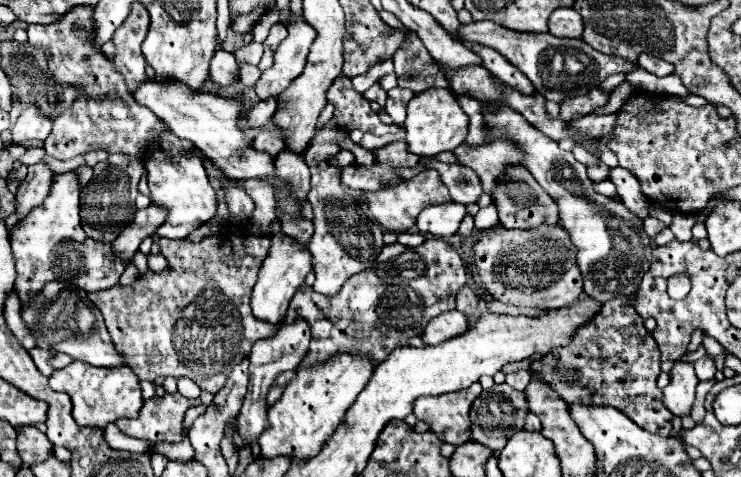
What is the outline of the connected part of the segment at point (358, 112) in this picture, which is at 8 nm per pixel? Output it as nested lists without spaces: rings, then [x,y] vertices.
[[[343,73],[333,81],[331,88],[327,90],[327,98],[329,102],[335,104],[335,118],[337,124],[345,130],[363,130],[363,132],[371,132],[377,136],[389,134],[389,132],[397,132],[395,126],[385,126],[377,114],[371,110],[369,102],[353,90],[351,82],[347,80]]]

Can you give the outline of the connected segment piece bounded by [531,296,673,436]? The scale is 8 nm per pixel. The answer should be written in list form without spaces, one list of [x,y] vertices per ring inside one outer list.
[[[627,296],[605,302],[601,312],[593,316],[591,324],[587,324],[585,328],[579,328],[567,346],[553,348],[553,352],[545,354],[539,362],[533,362],[531,372],[539,372],[541,378],[549,382],[567,404],[579,402],[579,404],[613,406],[621,410],[627,418],[637,422],[641,428],[645,428],[647,432],[653,432],[659,436],[671,434],[673,414],[663,406],[663,392],[657,388],[657,376],[661,372],[657,342],[653,340],[651,332],[645,330],[643,318],[635,312],[635,308],[629,308]]]

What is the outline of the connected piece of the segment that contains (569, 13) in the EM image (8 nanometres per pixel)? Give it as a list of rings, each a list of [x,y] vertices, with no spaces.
[[[557,8],[549,18],[549,32],[561,38],[581,38],[581,16],[575,8]]]

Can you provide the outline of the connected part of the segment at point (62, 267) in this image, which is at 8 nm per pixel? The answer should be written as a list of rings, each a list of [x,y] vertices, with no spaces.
[[[75,172],[55,176],[51,194],[41,206],[33,208],[33,212],[29,212],[25,220],[19,220],[9,230],[9,240],[17,264],[15,292],[23,308],[33,302],[33,296],[43,292],[45,284],[57,280],[77,284],[85,292],[113,288],[127,266],[113,252],[111,244],[97,242],[83,232],[79,218],[79,182]]]

